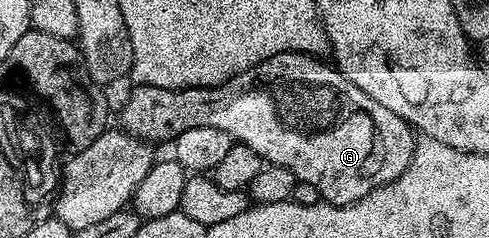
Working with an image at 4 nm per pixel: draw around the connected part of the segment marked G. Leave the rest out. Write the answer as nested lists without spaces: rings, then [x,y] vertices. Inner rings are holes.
[[[289,51],[288,53],[280,53],[276,57],[268,57],[263,63],[258,63],[252,69],[248,69],[244,73],[232,77],[226,83],[221,83],[215,87],[185,87],[177,91],[176,89],[160,89],[159,87],[138,85],[133,88],[135,91],[127,97],[126,104],[122,107],[121,126],[138,139],[147,140],[154,145],[158,145],[161,139],[174,140],[180,133],[184,133],[184,129],[221,129],[223,133],[228,133],[228,137],[233,139],[235,143],[248,145],[248,149],[253,149],[267,164],[275,163],[284,169],[292,169],[292,173],[298,181],[313,185],[321,193],[325,202],[337,207],[352,205],[356,201],[360,201],[360,197],[368,197],[368,193],[372,193],[377,187],[382,187],[385,183],[390,183],[396,177],[400,177],[400,173],[404,173],[404,169],[408,169],[408,165],[414,156],[416,132],[409,123],[405,123],[403,119],[396,117],[396,113],[386,111],[384,105],[370,107],[372,97],[368,97],[368,93],[356,89],[356,85],[352,85],[338,72],[337,66],[331,65],[329,62],[327,62],[328,64],[322,62],[326,61],[313,55],[301,55],[298,51]],[[306,103],[330,103],[330,107],[322,107],[322,111],[318,111],[318,123],[310,123],[310,127],[306,127]]]

